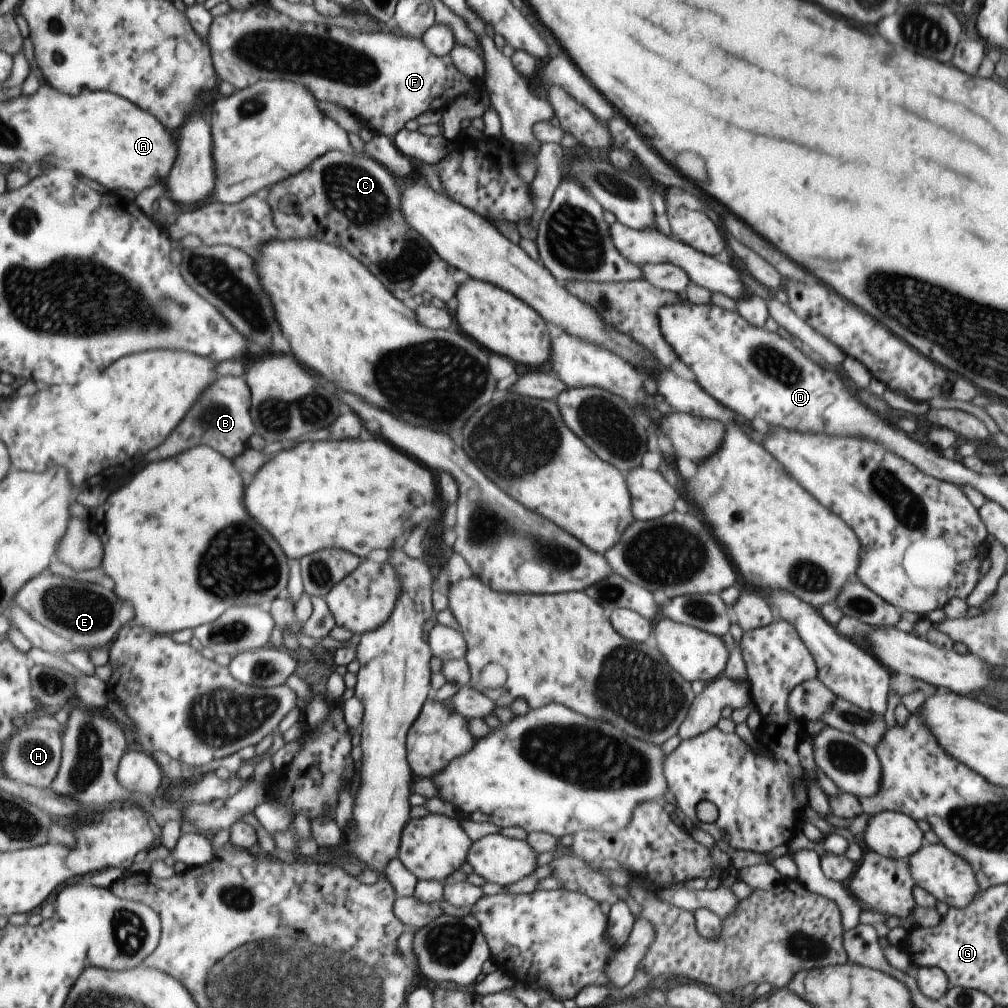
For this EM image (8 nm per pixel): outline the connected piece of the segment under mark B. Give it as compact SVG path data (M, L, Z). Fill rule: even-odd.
M219 375L215 384L199 398L199 402L195 402L191 414L187 414L187 418L183 420L183 426L179 426L179 430L175 430L175 434L171 434L171 438L163 446L159 446L159 450L153 450L149 454L151 462L173 458L203 444L215 448L232 461L250 448L250 440L256 428L252 417L252 392L249 386L245 386L245 380L244 377Z

